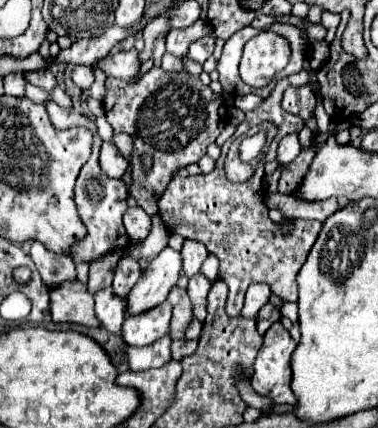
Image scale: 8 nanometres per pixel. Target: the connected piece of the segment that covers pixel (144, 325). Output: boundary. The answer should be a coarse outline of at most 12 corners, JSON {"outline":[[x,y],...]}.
{"outline":[[166,301],[142,315],[126,305],[122,339],[150,345],[168,333],[172,305]]}

